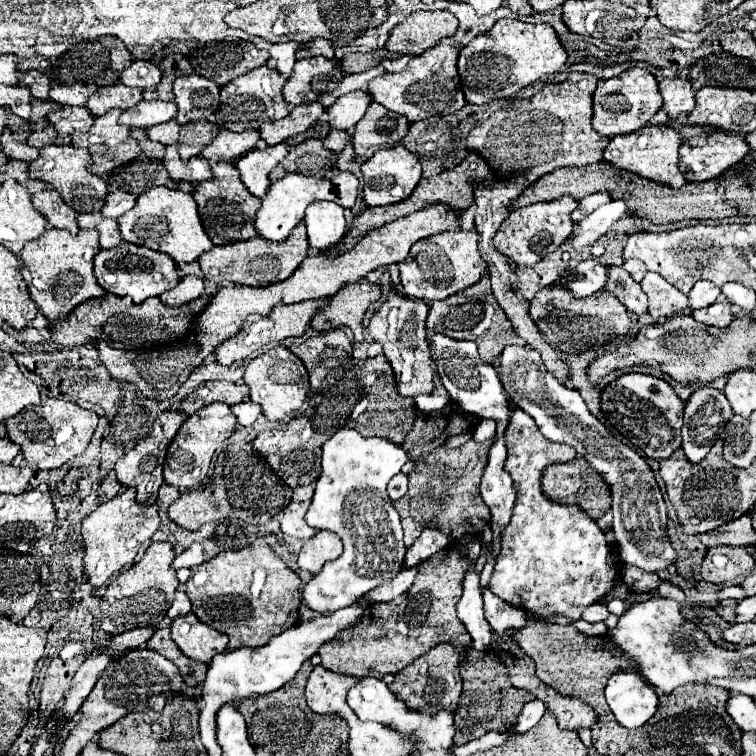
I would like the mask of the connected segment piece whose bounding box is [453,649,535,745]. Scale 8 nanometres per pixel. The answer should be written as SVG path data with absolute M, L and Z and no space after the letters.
M471 649L461 663L461 679L463 679L463 693L455 709L455 745L463 745L471 739L479 739L489 731L499 731L505 733L509 727L509 721L515 719L521 711L521 707L527 701L533 701L535 697L529 695L527 691L519 691L511 685L505 665L487 651L477 651Z

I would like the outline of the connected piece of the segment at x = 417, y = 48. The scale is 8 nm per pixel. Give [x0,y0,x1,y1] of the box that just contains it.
[385,11,457,55]

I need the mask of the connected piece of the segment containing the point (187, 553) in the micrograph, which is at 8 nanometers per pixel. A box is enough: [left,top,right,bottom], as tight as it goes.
[171,543,205,569]

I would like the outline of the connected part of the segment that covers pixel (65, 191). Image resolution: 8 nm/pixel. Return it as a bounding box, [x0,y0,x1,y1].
[29,145,107,213]

